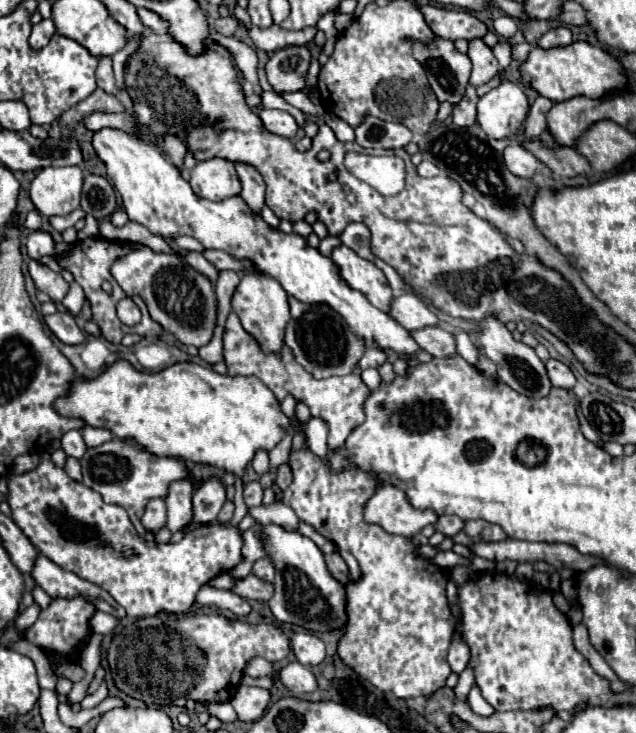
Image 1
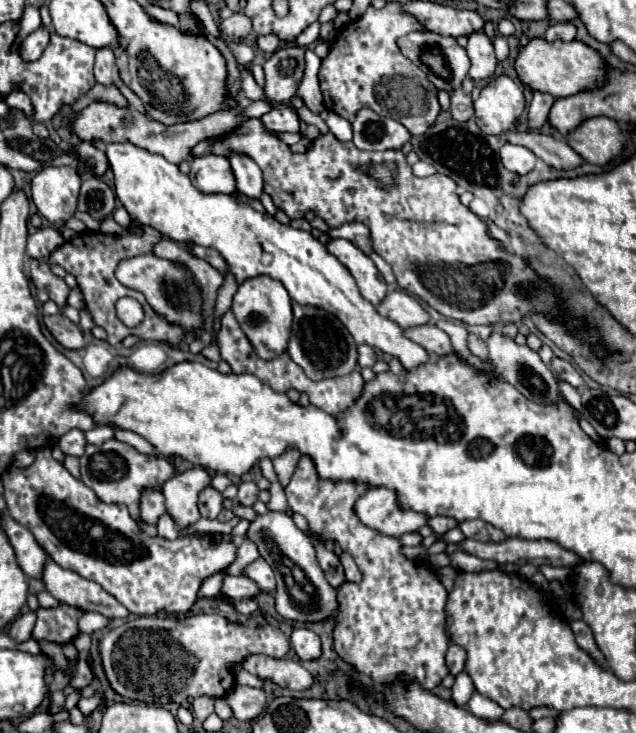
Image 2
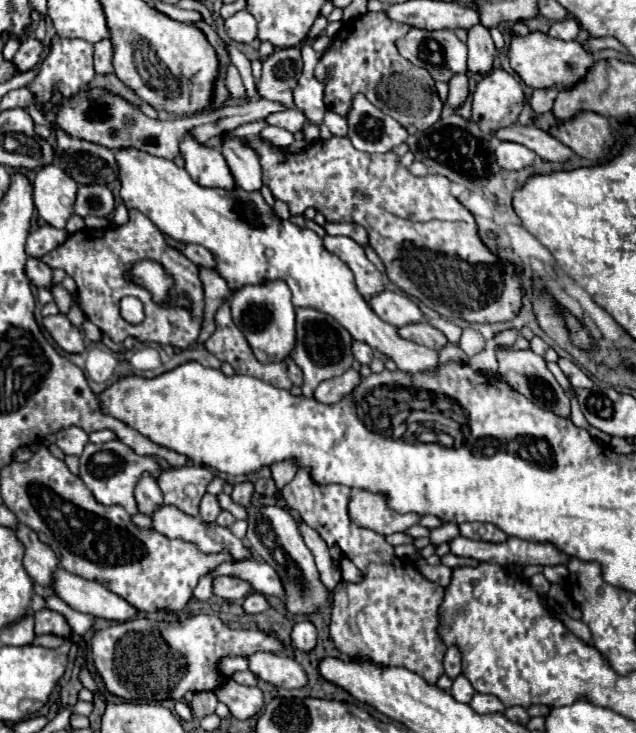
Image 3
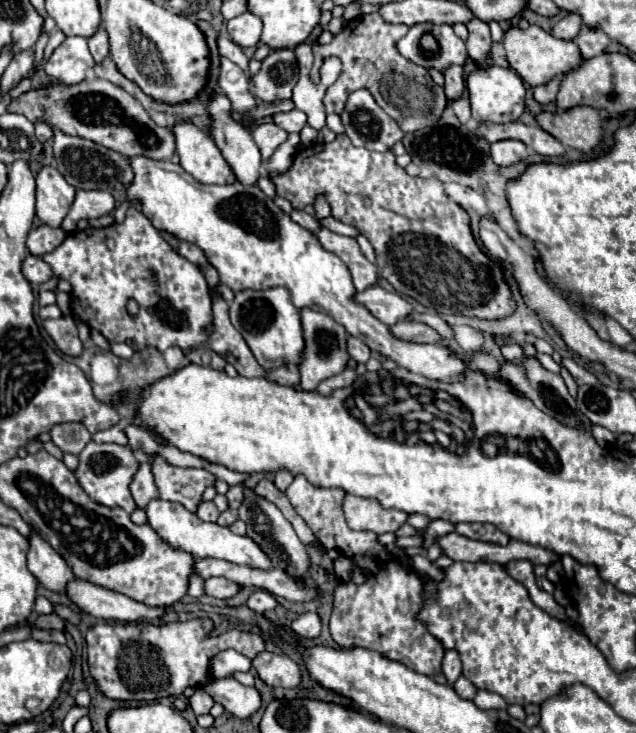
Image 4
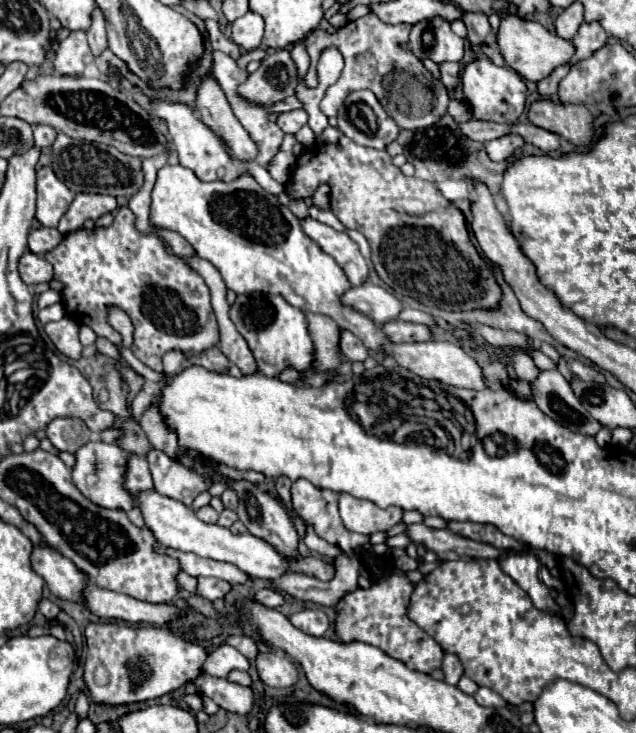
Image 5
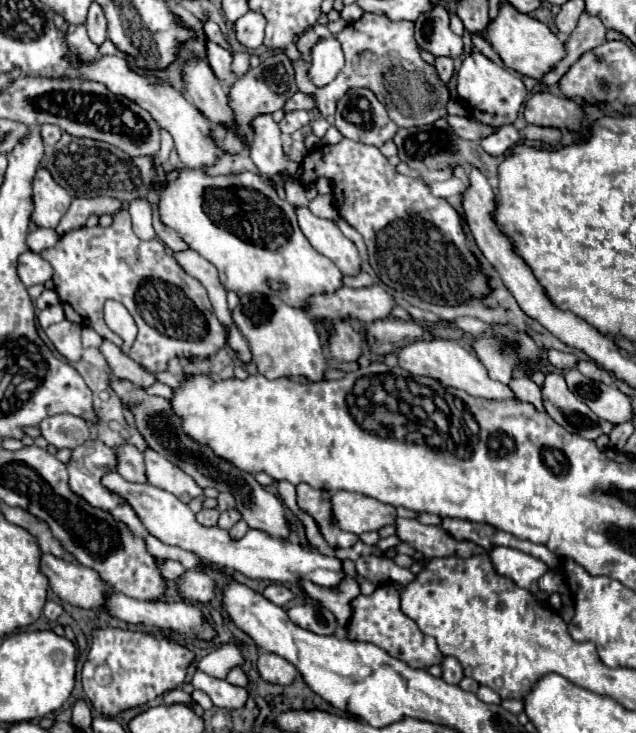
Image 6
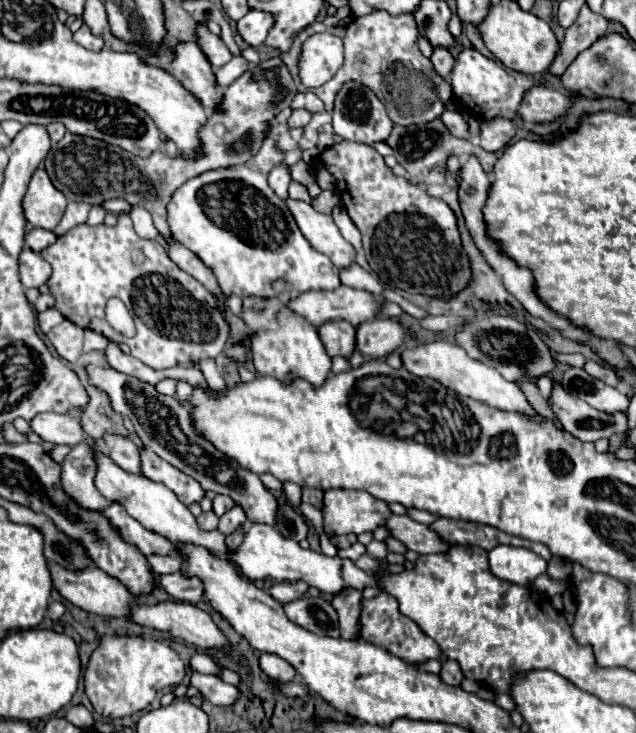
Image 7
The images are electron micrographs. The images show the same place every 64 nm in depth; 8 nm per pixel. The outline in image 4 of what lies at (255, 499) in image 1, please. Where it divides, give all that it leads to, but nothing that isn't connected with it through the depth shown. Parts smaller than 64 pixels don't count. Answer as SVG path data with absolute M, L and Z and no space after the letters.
M242 484L232 486L226 496L228 496L228 502L230 502L230 510L238 510L242 500L244 500L244 486Z

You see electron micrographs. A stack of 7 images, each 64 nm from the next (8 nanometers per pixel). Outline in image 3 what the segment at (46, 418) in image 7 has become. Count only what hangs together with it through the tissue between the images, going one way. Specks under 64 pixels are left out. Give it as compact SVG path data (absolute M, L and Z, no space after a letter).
M70 426L66 430L60 430L56 434L56 446L64 452L64 454L74 454L74 456L80 456L84 446L88 442L88 434L78 428L78 426Z

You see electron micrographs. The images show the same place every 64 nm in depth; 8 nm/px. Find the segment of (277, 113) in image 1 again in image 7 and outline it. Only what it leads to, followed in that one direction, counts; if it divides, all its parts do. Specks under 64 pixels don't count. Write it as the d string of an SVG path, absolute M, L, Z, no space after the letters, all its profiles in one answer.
M292 110L292 116L288 118L288 128L304 128L310 122L312 114L304 110Z

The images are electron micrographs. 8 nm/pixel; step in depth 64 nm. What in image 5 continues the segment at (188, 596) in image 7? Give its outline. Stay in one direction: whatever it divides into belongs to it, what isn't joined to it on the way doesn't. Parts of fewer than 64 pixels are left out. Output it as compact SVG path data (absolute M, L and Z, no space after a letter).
M198 578L198 596L214 602L218 598L224 598L232 586L226 580L216 580L216 578Z

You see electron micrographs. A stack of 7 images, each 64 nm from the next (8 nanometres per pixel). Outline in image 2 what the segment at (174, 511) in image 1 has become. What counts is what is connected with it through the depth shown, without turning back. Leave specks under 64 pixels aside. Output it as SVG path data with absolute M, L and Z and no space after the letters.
M202 468L182 472L164 484L162 494L166 498L166 510L172 516L172 520L176 520L176 528L184 528L200 518L196 500L200 490L208 484L210 476Z

